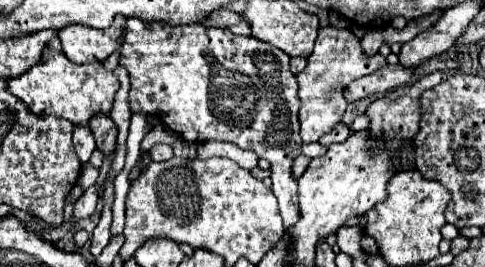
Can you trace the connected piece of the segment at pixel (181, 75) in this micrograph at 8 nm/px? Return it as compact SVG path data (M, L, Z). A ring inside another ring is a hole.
M128 19L124 43L120 49L120 65L130 73L128 105L132 113L146 113L162 119L178 137L198 141L230 141L240 149L258 153L270 161L272 193L280 203L284 231L298 223L298 183L292 177L292 161L300 155L300 125L298 125L298 85L290 71L290 57L272 45L254 37L238 37L230 29L204 25L146 25Z

